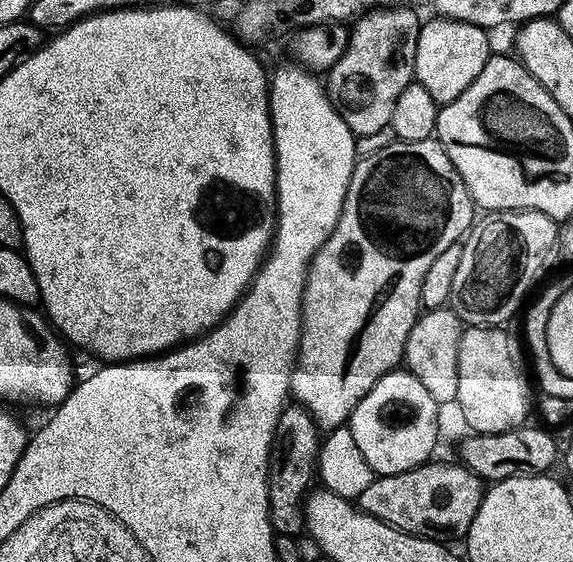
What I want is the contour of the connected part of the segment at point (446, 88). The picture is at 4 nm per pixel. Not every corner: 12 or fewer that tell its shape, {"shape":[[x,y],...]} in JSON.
{"shape":[[441,16],[420,26],[414,77],[445,105],[478,79],[489,34]]}

